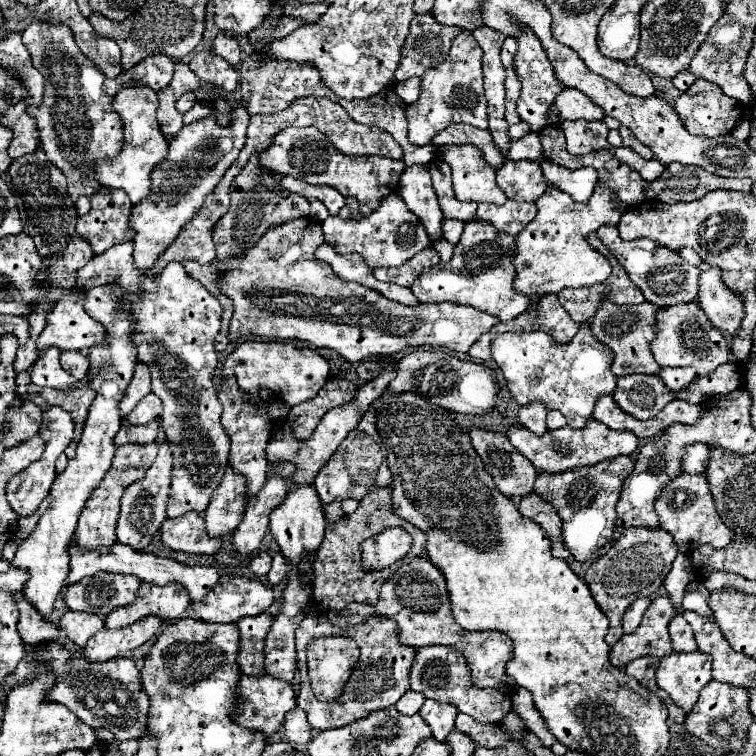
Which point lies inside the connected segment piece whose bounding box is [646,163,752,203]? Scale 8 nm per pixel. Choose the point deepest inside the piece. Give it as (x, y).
(679, 184)

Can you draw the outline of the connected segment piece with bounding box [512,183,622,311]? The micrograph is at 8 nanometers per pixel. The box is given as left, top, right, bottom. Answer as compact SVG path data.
M596 183L592 197L586 203L576 203L562 189L548 185L546 193L536 201L538 213L530 225L516 237L512 263L516 267L514 289L530 297L528 311L534 311L538 299L548 293L560 293L564 287L586 287L602 283L612 273L608 259L588 245L588 235L602 225L618 225L622 211L614 205L616 191L606 183Z

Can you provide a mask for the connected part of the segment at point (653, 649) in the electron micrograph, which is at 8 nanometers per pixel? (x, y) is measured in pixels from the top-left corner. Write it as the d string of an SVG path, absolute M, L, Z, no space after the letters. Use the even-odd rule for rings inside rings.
M656 597L652 601L652 607L644 613L638 629L634 633L624 633L614 643L610 649L610 665L622 669L626 663L644 655L666 657L666 653L672 651L668 623L674 613L676 609L668 597Z

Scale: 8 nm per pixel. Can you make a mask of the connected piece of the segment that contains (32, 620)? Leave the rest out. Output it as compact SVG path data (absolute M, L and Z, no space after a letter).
M18 593L18 609L20 609L20 621L18 621L18 633L22 635L24 643L38 645L42 641L58 641L60 629L44 619L34 605L30 605L24 597Z

